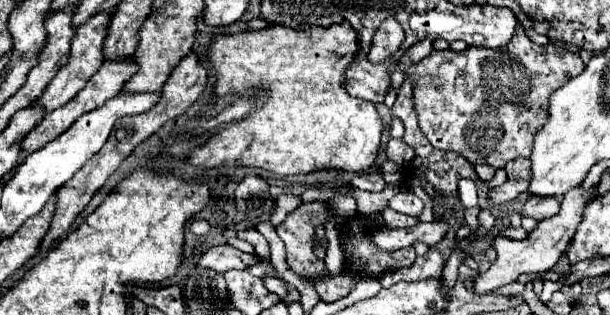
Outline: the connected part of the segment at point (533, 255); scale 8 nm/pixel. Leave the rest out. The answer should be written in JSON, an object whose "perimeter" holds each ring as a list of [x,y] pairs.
{"perimeter":[[[574,188],[570,190],[568,194],[564,194],[562,198],[562,206],[560,206],[560,212],[554,214],[552,218],[546,218],[542,222],[538,222],[538,226],[520,242],[516,240],[508,240],[504,236],[496,236],[496,240],[492,242],[498,258],[496,262],[484,272],[484,274],[478,274],[476,278],[472,278],[472,292],[482,296],[482,294],[492,294],[496,292],[500,286],[504,284],[510,284],[514,282],[520,274],[524,272],[532,272],[532,274],[544,274],[548,272],[560,258],[560,254],[564,252],[564,248],[570,244],[578,224],[582,222],[582,212],[584,212],[584,204],[588,198],[592,198],[594,192],[588,190],[584,192],[582,188]]]}

